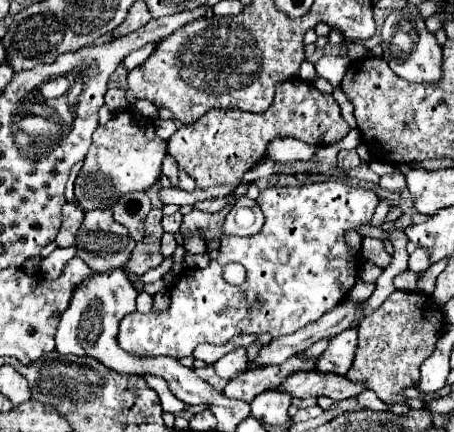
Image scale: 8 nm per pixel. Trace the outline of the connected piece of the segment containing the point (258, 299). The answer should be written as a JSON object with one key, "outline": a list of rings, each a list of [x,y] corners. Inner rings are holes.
{"outline":[[[345,181],[311,183],[301,187],[273,187],[265,189],[257,197],[259,207],[265,213],[263,229],[253,237],[223,237],[221,259],[209,263],[207,269],[185,269],[177,285],[169,293],[171,303],[165,311],[139,313],[133,311],[125,315],[119,323],[117,343],[123,351],[137,357],[173,357],[183,359],[193,355],[195,347],[201,343],[225,345],[237,335],[245,333],[269,333],[271,337],[289,335],[307,323],[319,319],[323,313],[331,311],[355,285],[359,263],[353,257],[349,245],[345,243],[345,231],[357,229],[371,221],[371,215],[379,203],[375,191],[351,187]],[[227,263],[241,263],[247,269],[247,279],[243,285],[229,285],[223,279],[223,267]]]}

